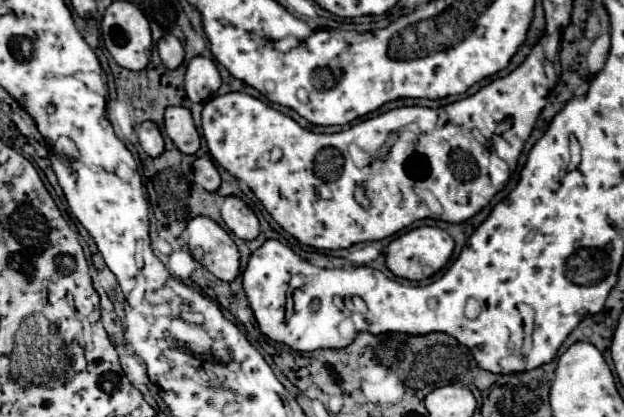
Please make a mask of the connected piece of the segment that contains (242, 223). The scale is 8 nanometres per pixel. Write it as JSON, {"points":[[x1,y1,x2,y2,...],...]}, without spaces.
{"points":[[227,196,221,206,225,226,241,240,253,240,259,236,259,220,253,210,237,196]]}

